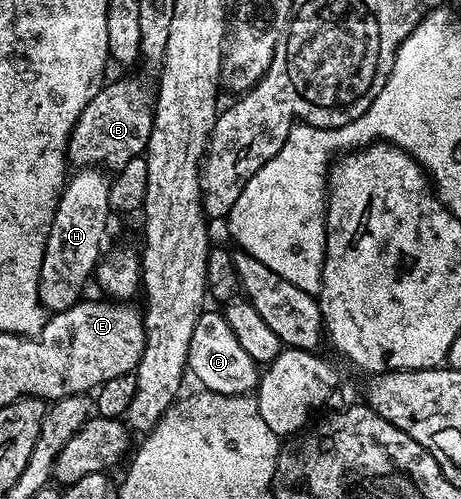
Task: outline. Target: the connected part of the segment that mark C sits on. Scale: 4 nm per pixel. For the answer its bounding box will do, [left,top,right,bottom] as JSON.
[186,310,260,396]

